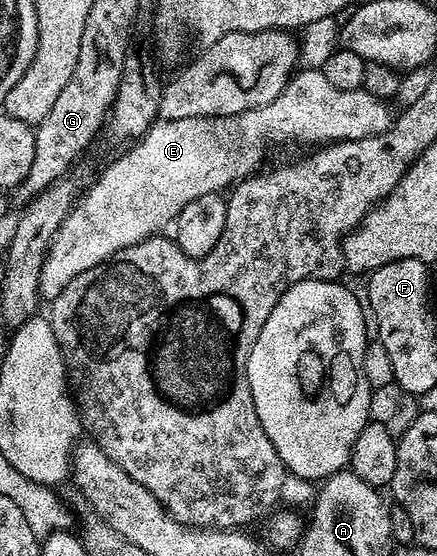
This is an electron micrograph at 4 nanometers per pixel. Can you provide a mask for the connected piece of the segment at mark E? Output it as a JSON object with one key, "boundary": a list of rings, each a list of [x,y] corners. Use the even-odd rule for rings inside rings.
{"boundary":[[[299,69],[291,78],[290,82],[280,92],[280,96],[276,96],[276,100],[272,100],[267,106],[262,106],[259,110],[245,110],[244,113],[237,116],[219,116],[217,118],[189,118],[188,120],[172,120],[171,122],[163,122],[158,120],[153,126],[143,134],[143,136],[133,143],[131,150],[127,154],[122,154],[106,171],[102,174],[102,179],[87,192],[86,195],[79,197],[75,201],[70,210],[70,214],[59,226],[59,230],[55,232],[53,242],[50,244],[49,250],[46,251],[46,259],[43,262],[42,275],[39,276],[39,291],[41,297],[46,300],[53,300],[56,296],[60,296],[60,292],[64,292],[64,288],[68,288],[68,284],[72,284],[72,280],[76,280],[76,276],[80,276],[80,272],[88,272],[88,268],[96,268],[96,264],[107,262],[116,252],[120,252],[124,248],[128,248],[132,244],[140,244],[146,238],[152,238],[163,233],[162,230],[171,225],[178,213],[184,208],[184,204],[192,204],[192,200],[196,200],[196,196],[208,196],[215,192],[225,191],[227,188],[233,187],[239,180],[247,177],[251,172],[257,171],[258,166],[262,162],[262,157],[266,154],[266,149],[273,142],[318,142],[314,144],[329,144],[332,142],[344,142],[346,140],[364,140],[370,138],[373,134],[379,134],[387,130],[392,121],[392,113],[387,103],[375,94],[363,88],[356,90],[345,90],[340,88],[338,83],[330,82],[328,76],[321,69]]]}

